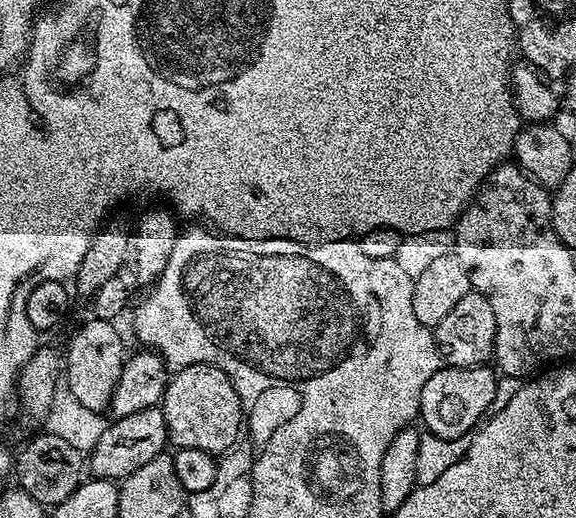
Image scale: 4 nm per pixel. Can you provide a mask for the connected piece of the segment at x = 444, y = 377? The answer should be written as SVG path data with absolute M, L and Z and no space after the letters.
M446 365L439 372L435 372L435 376L431 376L427 384L423 384L421 393L419 418L420 421L425 421L424 429L435 436L447 438L470 433L486 417L487 406L494 399L498 375L489 369L488 365L475 367Z

